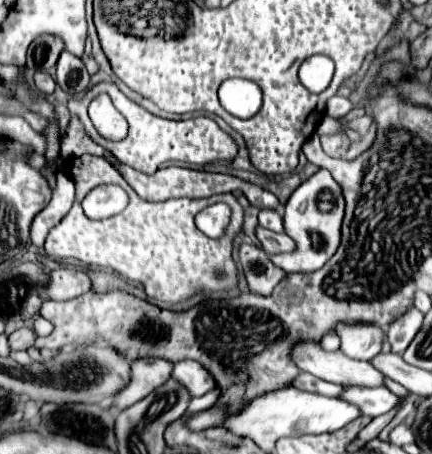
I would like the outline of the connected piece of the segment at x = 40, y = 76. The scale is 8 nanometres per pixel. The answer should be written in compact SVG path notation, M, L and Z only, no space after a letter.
M39 71L39 73L33 75L33 81L35 81L35 87L37 87L41 93L45 93L45 95L53 93L53 79L49 77L49 73Z

